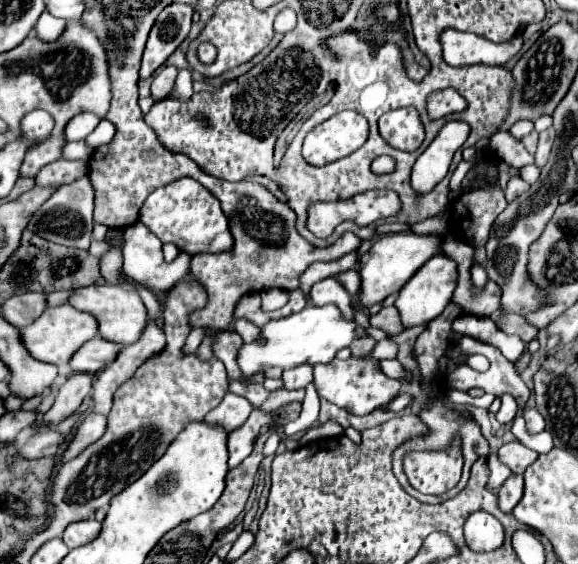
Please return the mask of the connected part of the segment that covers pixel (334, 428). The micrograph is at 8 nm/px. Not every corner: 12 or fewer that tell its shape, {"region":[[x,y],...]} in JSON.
{"region":[[329,420],[305,431],[301,445],[323,437],[343,435],[344,429]]}

